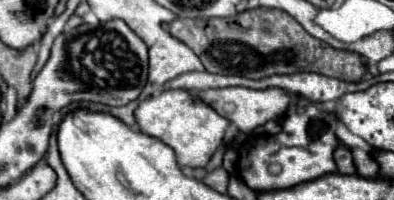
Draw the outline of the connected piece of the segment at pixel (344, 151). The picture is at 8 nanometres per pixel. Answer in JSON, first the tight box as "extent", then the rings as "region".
{"extent":[334,146,356,174],"region":[[[338,146],[334,152],[334,160],[338,166],[340,174],[356,174],[356,166],[354,166],[354,158],[352,152],[346,146]]]}

